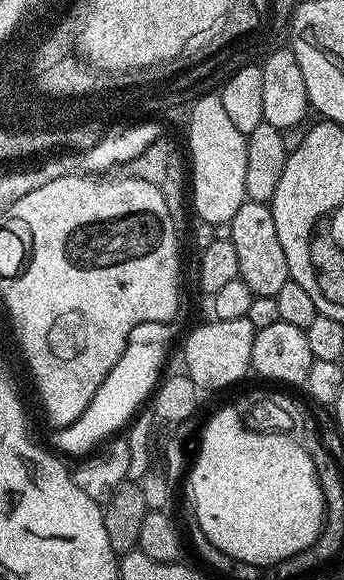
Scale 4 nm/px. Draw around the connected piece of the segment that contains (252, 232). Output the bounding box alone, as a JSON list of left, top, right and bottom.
[229,201,290,296]

